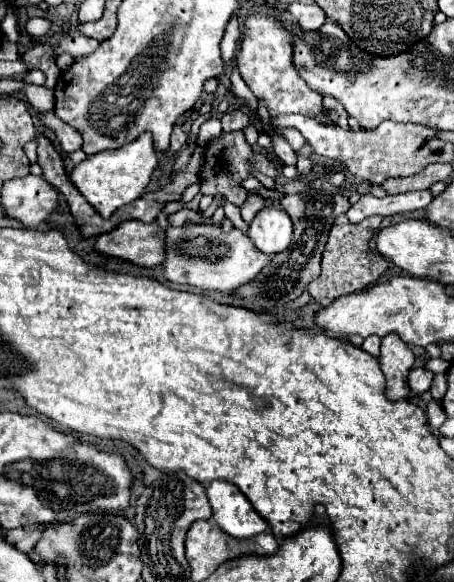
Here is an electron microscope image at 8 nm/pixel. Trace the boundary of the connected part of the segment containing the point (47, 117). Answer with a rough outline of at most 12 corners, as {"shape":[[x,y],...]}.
{"shape":[[53,112],[41,114],[41,122],[55,130],[65,152],[83,146],[83,136]]}

